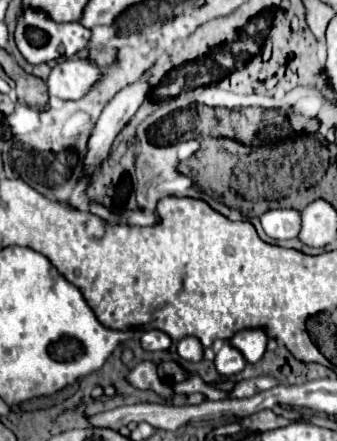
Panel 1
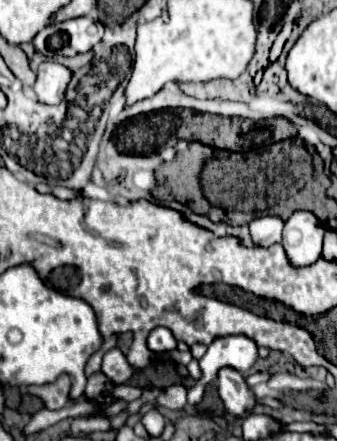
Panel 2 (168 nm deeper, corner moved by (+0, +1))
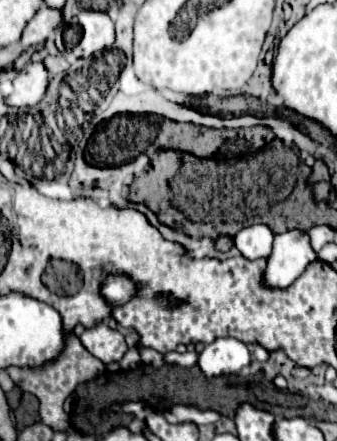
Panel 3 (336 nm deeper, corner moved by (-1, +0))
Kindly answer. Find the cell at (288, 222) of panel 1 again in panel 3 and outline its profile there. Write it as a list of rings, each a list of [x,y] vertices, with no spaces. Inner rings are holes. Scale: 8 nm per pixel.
[[[251,225],[251,227],[241,229],[233,237],[233,241],[245,259],[255,261],[255,259],[269,255],[271,245],[273,245],[273,237],[275,235],[271,233],[271,229],[267,225]]]

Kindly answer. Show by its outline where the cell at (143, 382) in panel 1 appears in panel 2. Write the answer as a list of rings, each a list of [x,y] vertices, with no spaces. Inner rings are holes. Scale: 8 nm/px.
[[[112,348],[110,352],[106,352],[104,362],[102,362],[102,372],[114,384],[126,384],[132,376],[138,374],[138,370],[134,370],[134,366],[130,366],[126,356],[118,348]]]

